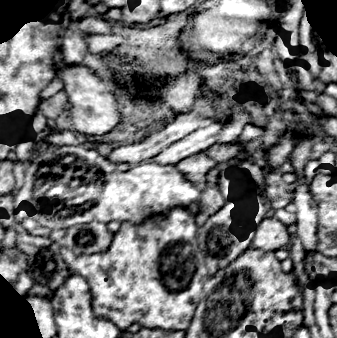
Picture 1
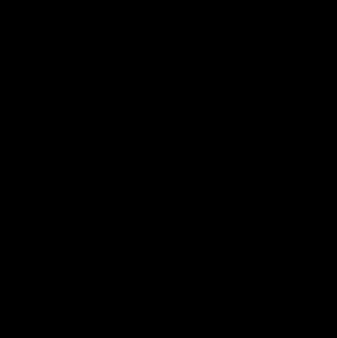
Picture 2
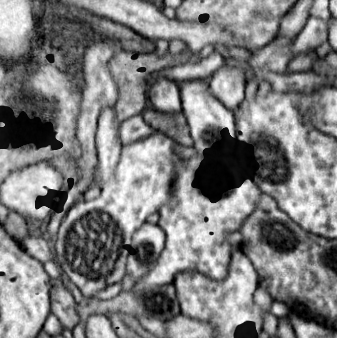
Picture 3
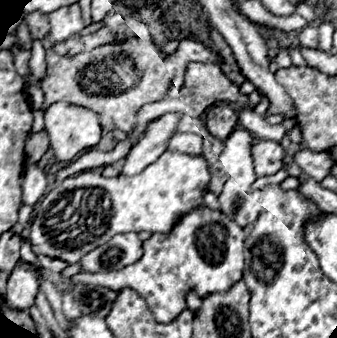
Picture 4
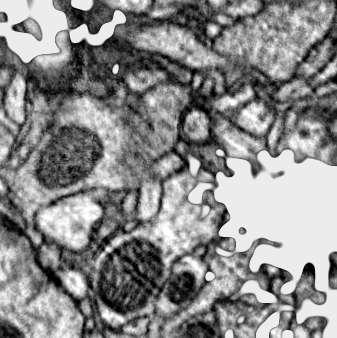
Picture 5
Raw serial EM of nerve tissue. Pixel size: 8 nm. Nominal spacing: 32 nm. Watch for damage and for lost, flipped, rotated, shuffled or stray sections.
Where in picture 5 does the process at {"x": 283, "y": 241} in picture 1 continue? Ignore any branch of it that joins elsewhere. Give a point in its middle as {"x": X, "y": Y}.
{"x": 254, "y": 116}

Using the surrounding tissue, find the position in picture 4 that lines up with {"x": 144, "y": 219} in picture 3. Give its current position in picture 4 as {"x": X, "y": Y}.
{"x": 136, "y": 229}

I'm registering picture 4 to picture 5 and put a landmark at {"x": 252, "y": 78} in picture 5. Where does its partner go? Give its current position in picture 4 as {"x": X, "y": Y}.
{"x": 288, "y": 124}

